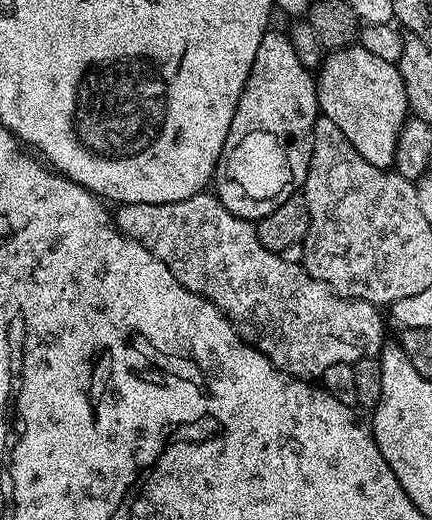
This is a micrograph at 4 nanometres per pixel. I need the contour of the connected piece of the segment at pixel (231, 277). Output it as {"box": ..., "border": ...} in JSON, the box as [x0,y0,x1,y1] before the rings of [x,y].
{"box":[113,190,385,382],"border":[[[204,190],[181,202],[137,202],[119,204],[116,209],[113,219],[120,232],[161,258],[161,262],[169,266],[173,278],[177,278],[181,286],[217,305],[235,327],[239,337],[265,354],[265,358],[269,358],[269,362],[273,362],[273,366],[282,372],[311,382],[322,377],[329,366],[352,365],[356,360],[375,358],[382,353],[385,347],[383,316],[376,305],[338,296],[332,288],[312,278],[302,263],[294,264],[278,252],[265,250],[255,233],[255,224],[233,214],[210,191]]]}

